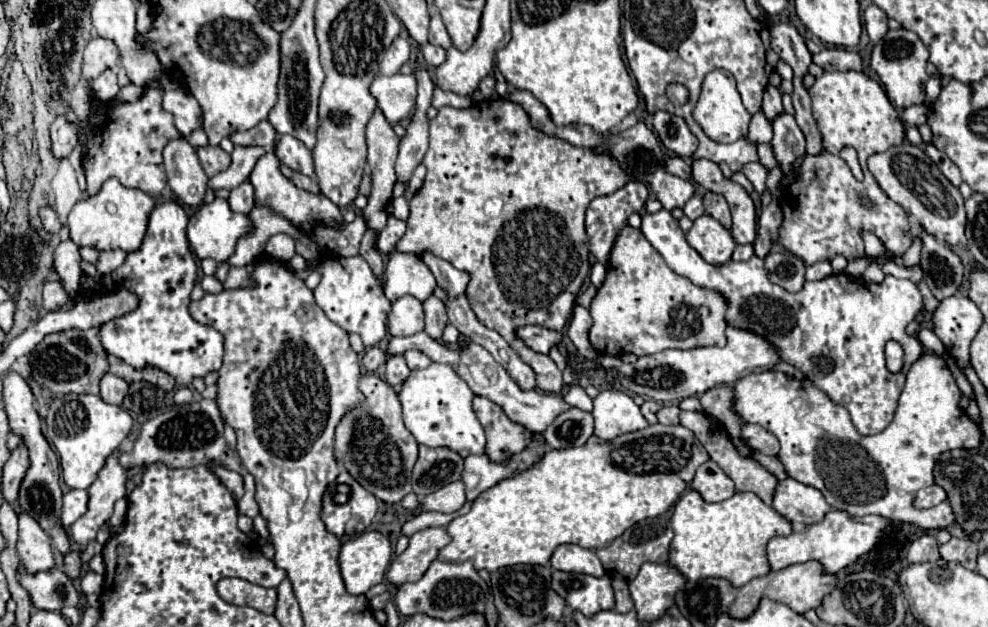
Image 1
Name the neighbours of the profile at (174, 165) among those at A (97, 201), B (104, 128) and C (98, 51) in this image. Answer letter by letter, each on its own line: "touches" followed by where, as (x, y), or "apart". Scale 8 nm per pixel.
A: apart
B: touches (163, 160)
C: apart

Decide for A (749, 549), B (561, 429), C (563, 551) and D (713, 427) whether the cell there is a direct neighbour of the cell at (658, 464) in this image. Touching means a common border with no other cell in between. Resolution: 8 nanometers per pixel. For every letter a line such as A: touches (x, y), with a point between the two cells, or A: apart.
A: touches (678, 499)
B: touches (570, 446)
C: touches (569, 542)
D: touches (697, 439)

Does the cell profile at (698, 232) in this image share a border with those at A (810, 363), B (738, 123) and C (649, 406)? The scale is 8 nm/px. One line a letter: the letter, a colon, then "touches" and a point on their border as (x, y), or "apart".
A: touches (702, 256)
B: apart
C: apart

